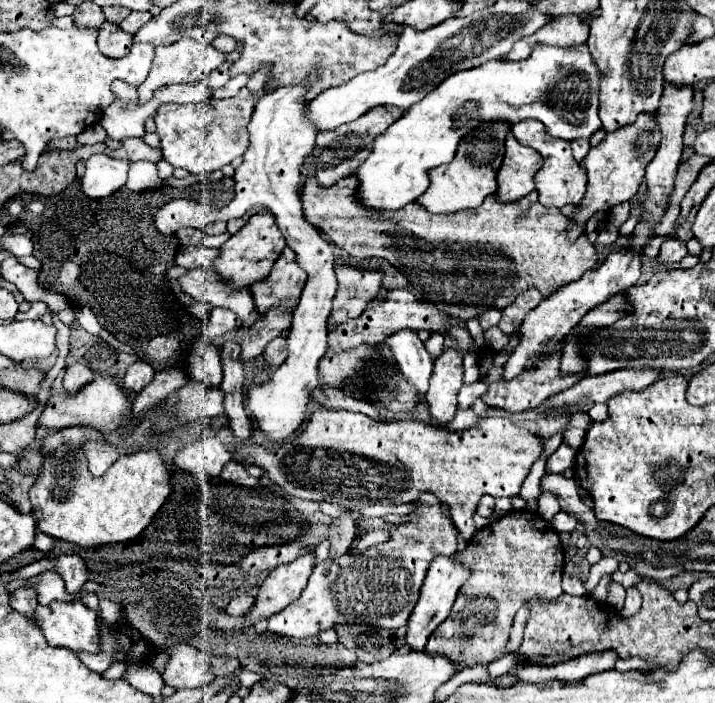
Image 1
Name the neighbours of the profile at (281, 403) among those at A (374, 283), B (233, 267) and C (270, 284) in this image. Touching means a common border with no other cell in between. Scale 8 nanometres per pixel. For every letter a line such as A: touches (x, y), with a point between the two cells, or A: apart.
A: touches (333, 297)
B: touches (276, 224)
C: touches (303, 270)

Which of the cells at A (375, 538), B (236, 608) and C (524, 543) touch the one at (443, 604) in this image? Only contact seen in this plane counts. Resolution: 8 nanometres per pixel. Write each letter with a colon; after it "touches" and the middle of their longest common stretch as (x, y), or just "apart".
A: apart
B: apart
C: touches (454, 600)

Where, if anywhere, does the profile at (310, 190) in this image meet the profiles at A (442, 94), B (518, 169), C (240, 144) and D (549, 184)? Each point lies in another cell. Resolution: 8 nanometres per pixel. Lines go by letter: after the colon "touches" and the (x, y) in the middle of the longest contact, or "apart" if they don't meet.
A: touches (375, 209)
B: touches (512, 201)
C: apart
D: touches (545, 205)

